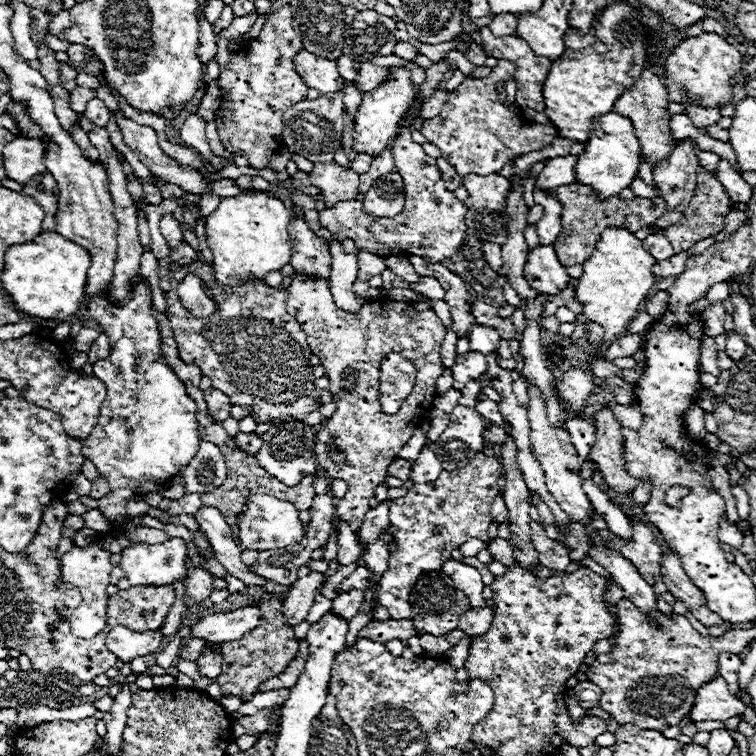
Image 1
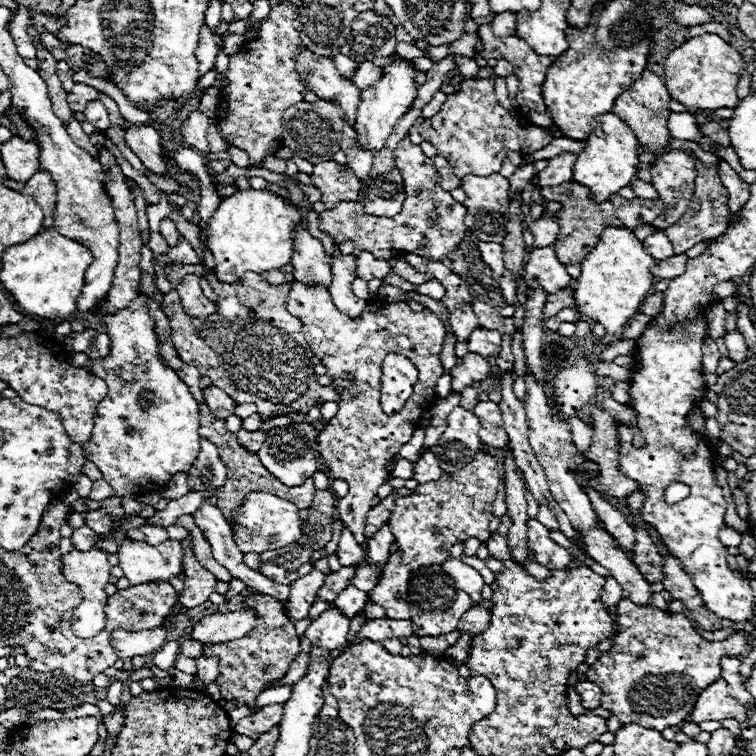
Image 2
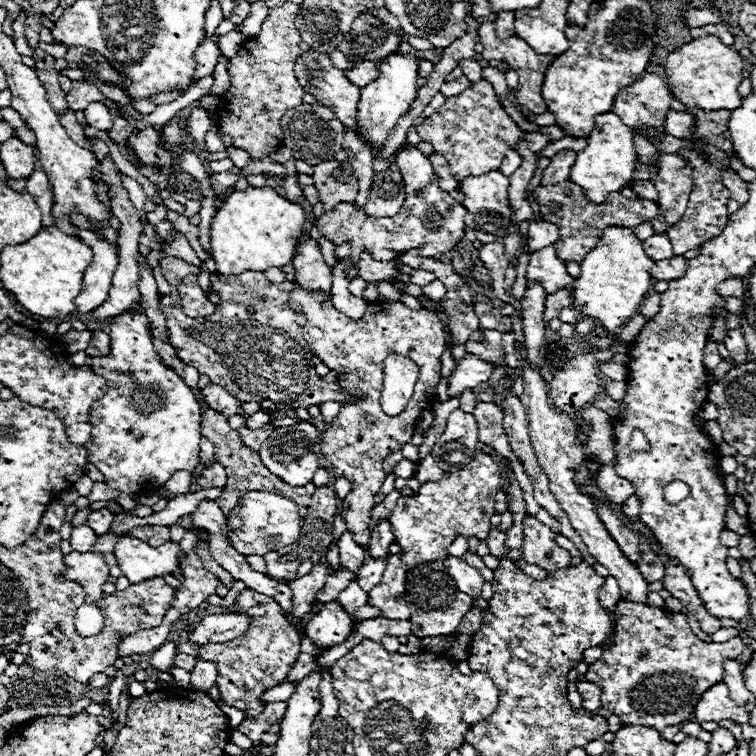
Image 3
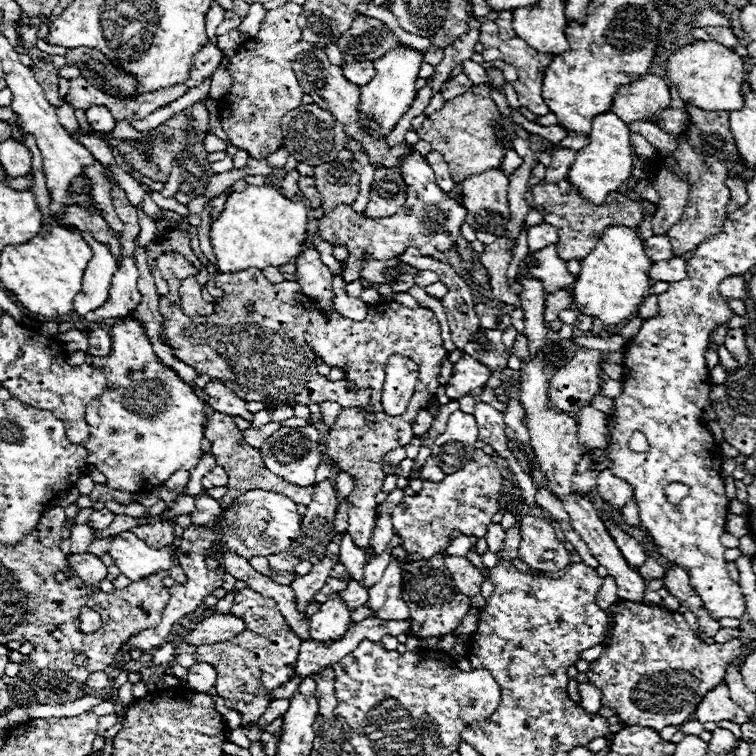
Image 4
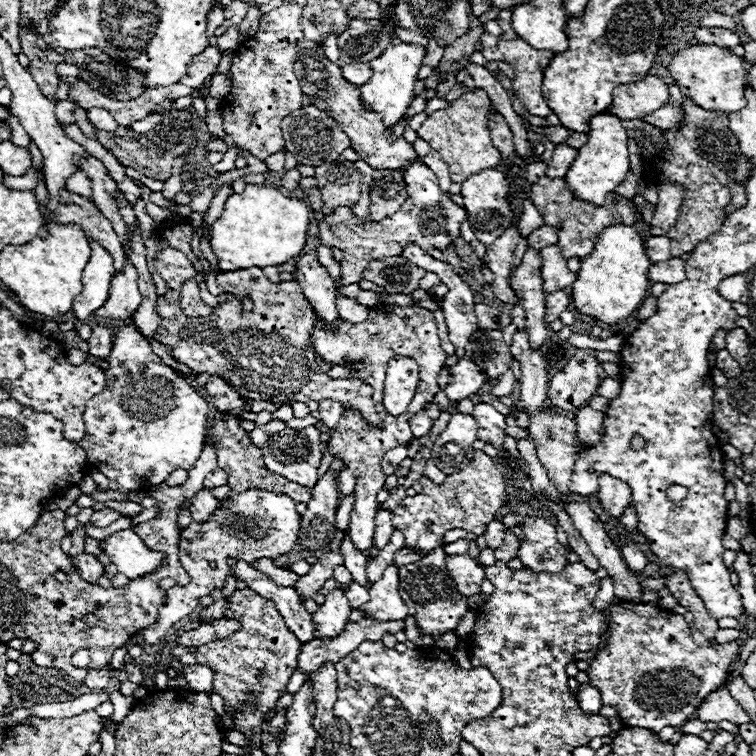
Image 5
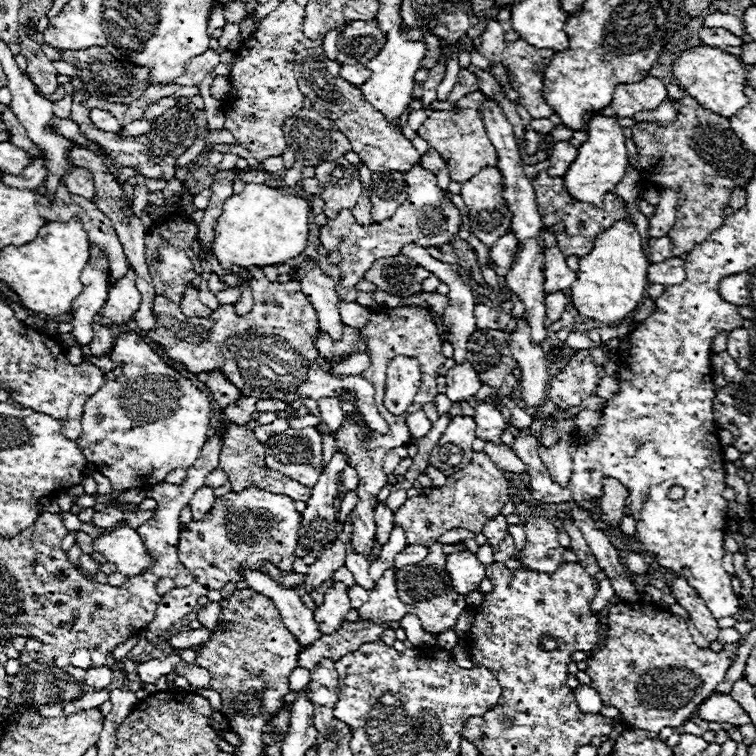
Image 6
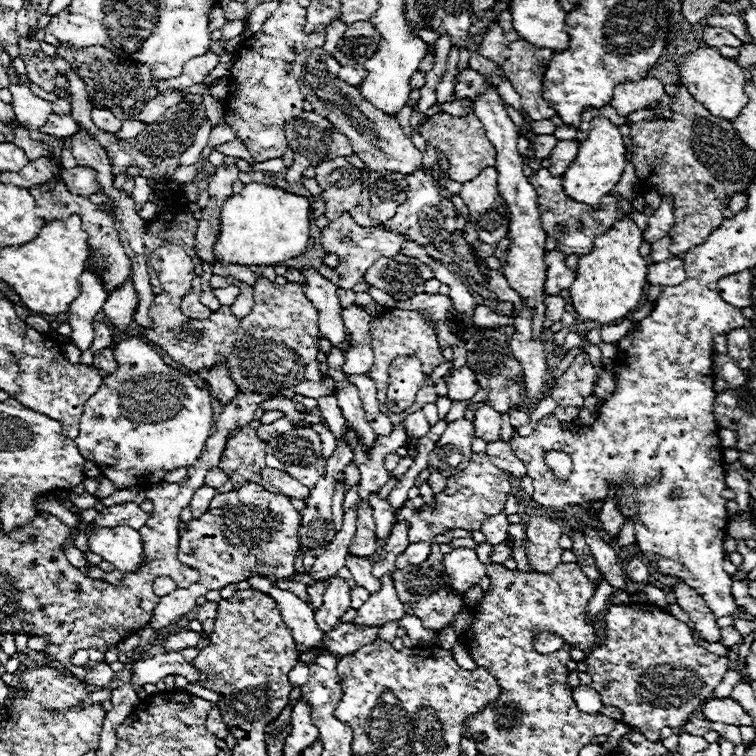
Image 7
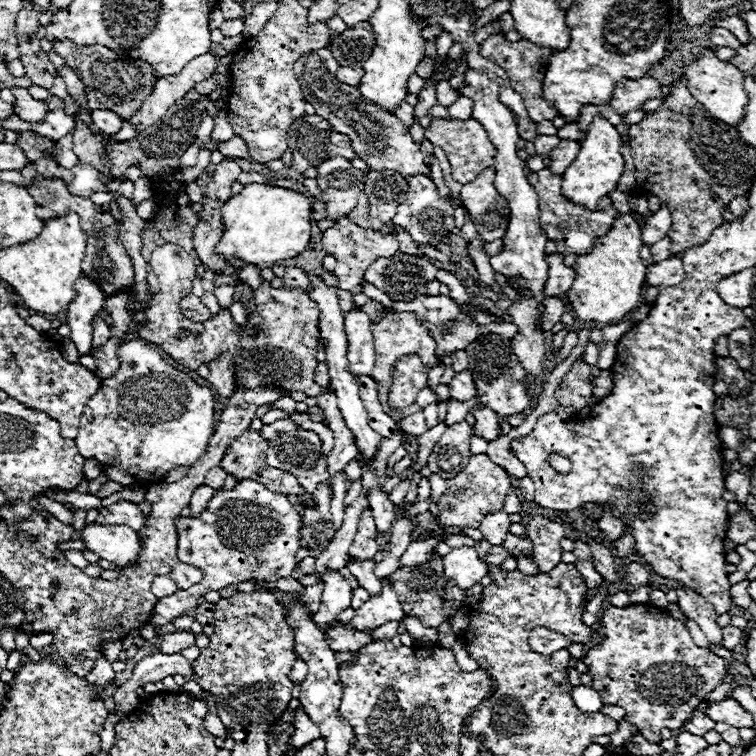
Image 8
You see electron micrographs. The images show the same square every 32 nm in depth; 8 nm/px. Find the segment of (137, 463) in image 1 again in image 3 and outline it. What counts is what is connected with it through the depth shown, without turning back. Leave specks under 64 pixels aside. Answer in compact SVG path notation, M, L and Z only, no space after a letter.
M138 304L124 316L112 318L112 350L102 358L88 358L94 372L106 378L108 392L90 406L92 436L84 444L88 462L106 478L106 484L126 494L152 492L178 472L192 472L200 460L202 404L180 376L162 364L154 352L148 318L138 312Z

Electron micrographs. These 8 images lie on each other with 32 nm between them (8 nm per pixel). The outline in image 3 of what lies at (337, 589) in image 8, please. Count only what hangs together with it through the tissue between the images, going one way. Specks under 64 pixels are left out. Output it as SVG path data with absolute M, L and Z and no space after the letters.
M332 600L326 602L324 608L310 618L306 626L306 636L314 644L330 648L332 644L340 644L350 634L350 628L352 628L350 614L338 604L338 600Z

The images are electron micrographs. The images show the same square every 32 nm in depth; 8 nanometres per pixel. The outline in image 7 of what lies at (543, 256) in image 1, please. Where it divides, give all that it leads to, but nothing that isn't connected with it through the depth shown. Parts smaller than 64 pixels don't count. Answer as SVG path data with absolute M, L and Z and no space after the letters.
M552 250L552 252L546 252L544 256L544 262L548 264L548 272L546 272L546 284L544 284L544 292L548 296L554 296L554 294L564 294L572 282L576 280L576 272L570 270L566 264L564 264L564 254L558 252L558 250Z

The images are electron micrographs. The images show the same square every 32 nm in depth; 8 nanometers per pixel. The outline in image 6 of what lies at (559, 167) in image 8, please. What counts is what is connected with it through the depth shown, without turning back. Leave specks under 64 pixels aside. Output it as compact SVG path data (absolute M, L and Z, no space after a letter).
M558 142L552 148L552 156L550 156L550 168L548 174L550 176L564 176L568 166L576 160L578 148L570 142Z

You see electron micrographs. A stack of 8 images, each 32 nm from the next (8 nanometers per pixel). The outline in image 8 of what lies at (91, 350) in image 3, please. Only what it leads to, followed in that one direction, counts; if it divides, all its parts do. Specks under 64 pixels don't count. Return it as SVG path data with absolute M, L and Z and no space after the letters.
M96 316L94 322L92 322L92 328L94 328L92 330L94 332L94 348L100 348L100 344L104 344L108 340L108 336L110 336L110 326L106 324L104 318Z

